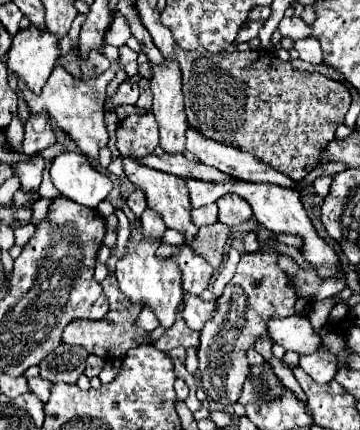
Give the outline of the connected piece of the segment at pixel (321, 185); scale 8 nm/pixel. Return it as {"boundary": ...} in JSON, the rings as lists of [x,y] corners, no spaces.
{"boundary":[[[322,175],[322,177],[318,177],[312,185],[314,185],[314,189],[316,189],[316,195],[326,197],[326,195],[328,195],[328,191],[330,191],[330,185],[332,185],[332,177]]]}

